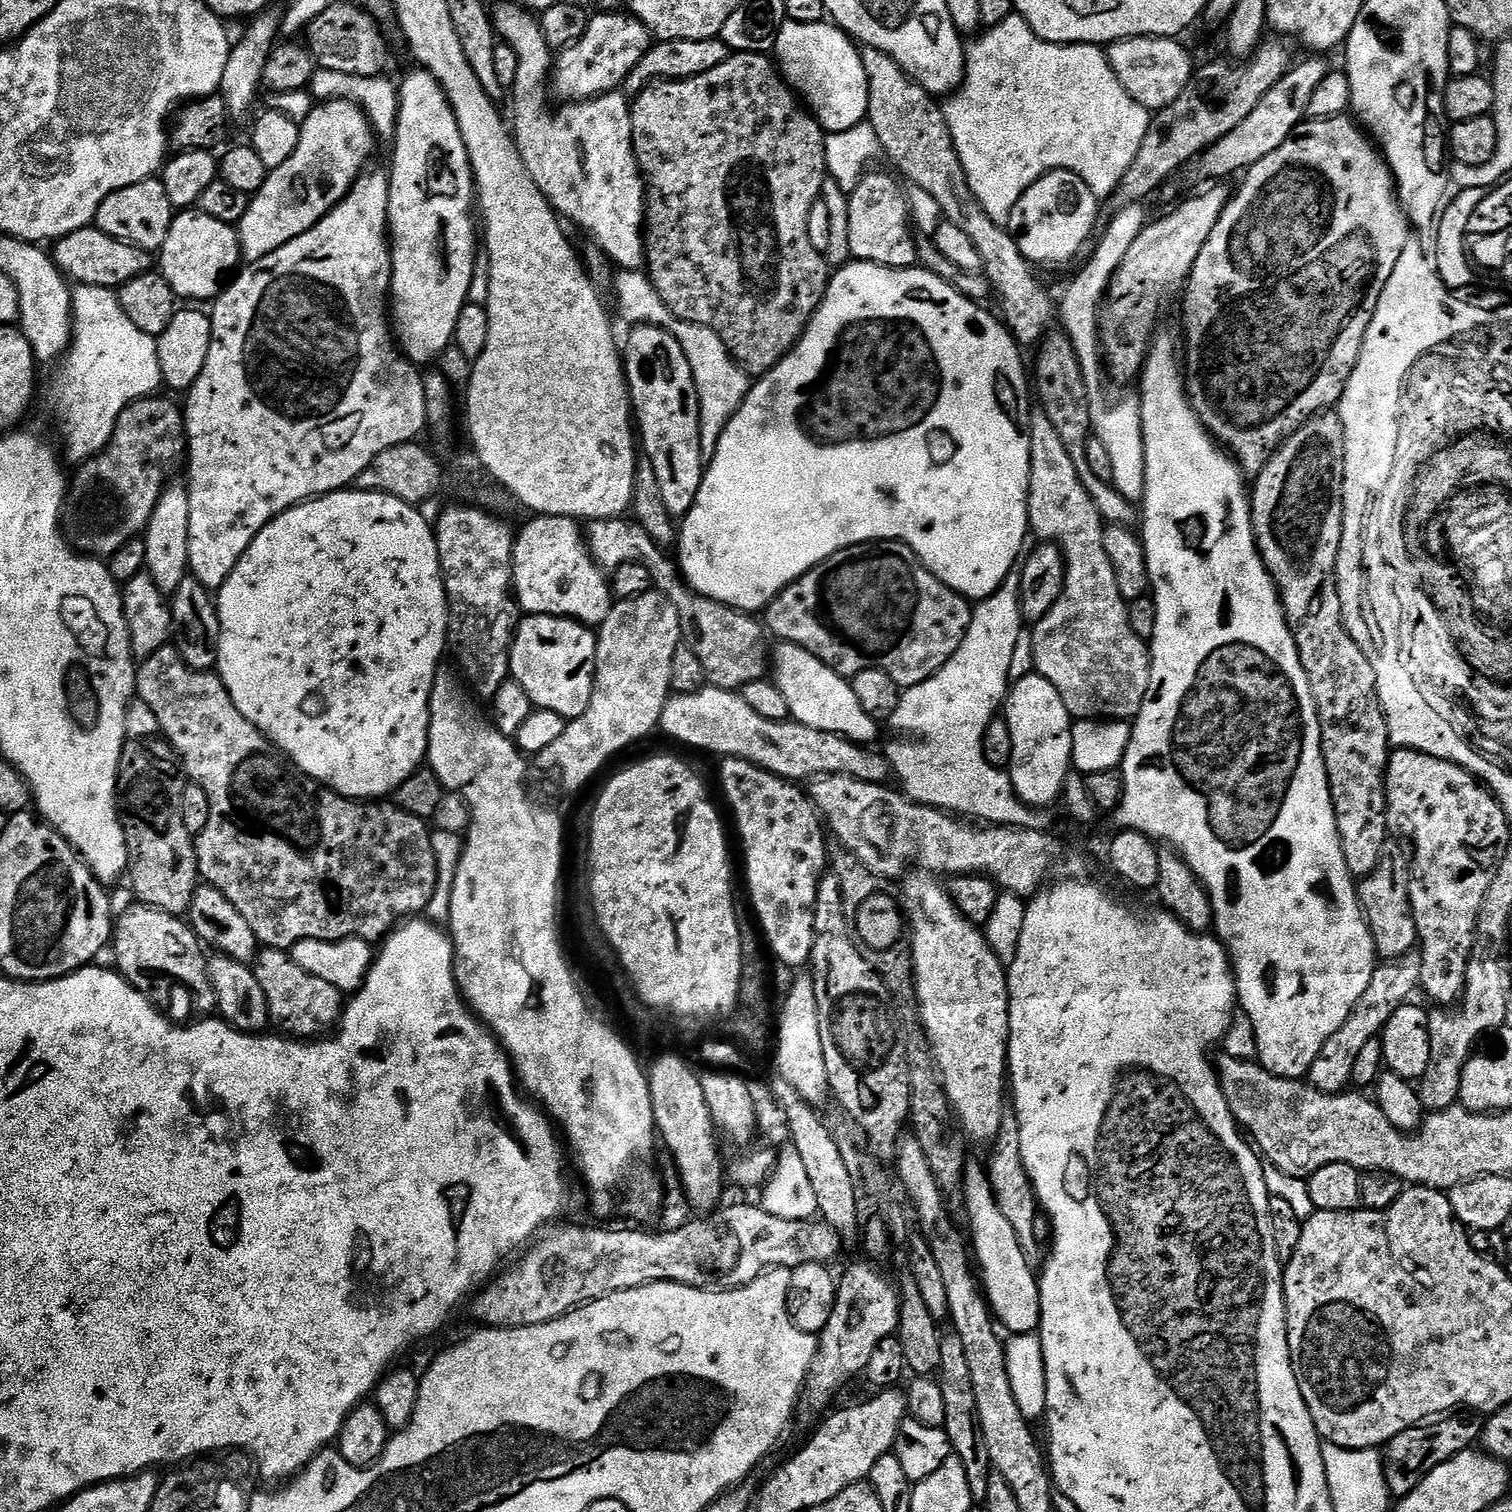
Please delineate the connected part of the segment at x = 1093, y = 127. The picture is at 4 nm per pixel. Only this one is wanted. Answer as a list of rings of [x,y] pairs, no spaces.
[[[1019,14],[1006,18],[998,26],[987,29],[985,36],[977,35],[973,44],[967,45],[964,54],[964,81],[955,92],[951,93],[941,105],[944,121],[950,130],[952,144],[959,156],[959,162],[964,168],[964,176],[968,180],[968,188],[975,194],[976,201],[984,208],[984,213],[996,224],[1007,225],[1008,216],[1012,208],[1022,198],[1022,194],[1038,178],[1042,178],[1047,172],[1073,172],[1086,182],[1086,186],[1098,198],[1111,197],[1116,188],[1122,182],[1126,170],[1130,170],[1130,162],[1138,155],[1142,146],[1142,138],[1146,138],[1148,127],[1152,121],[1149,109],[1144,108],[1118,82],[1114,70],[1108,64],[1105,49],[1098,44],[1051,44],[1032,33],[1032,28]]]

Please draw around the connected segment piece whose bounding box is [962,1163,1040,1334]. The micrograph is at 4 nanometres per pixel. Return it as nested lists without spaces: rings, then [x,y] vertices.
[[[969,1163],[965,1167],[963,1196],[968,1203],[968,1228],[972,1231],[970,1248],[982,1281],[982,1292],[993,1317],[1001,1325],[1004,1323],[1009,1328],[1009,1333],[1035,1333],[1040,1327],[1040,1282],[1037,1273],[1032,1273],[1032,1268],[1024,1257],[1021,1237],[1016,1235],[1014,1226],[1006,1222],[1002,1210],[998,1210],[987,1171],[981,1165],[979,1168],[978,1165]]]

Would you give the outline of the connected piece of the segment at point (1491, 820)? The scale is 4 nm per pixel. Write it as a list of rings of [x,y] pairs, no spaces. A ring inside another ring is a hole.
[[[1396,748],[1389,755],[1388,769],[1384,774],[1384,793],[1388,803],[1389,833],[1397,836],[1397,841],[1409,840],[1412,843],[1412,864],[1410,860],[1406,871],[1412,917],[1416,923],[1420,988],[1428,991],[1430,999],[1440,1003],[1437,1005],[1452,1006],[1464,991],[1464,975],[1474,950],[1476,919],[1486,898],[1486,890],[1490,882],[1494,882],[1494,874],[1510,842],[1510,817],[1483,783],[1465,768],[1416,752],[1413,748]]]

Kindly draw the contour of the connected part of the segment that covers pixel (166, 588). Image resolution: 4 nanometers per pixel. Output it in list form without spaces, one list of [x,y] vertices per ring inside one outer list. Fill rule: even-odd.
[[[169,483],[154,506],[154,514],[150,514],[150,522],[142,533],[146,546],[146,562],[144,567],[148,577],[165,594],[178,590],[178,586],[190,575],[188,555],[190,554],[190,498],[187,487],[183,483]]]

